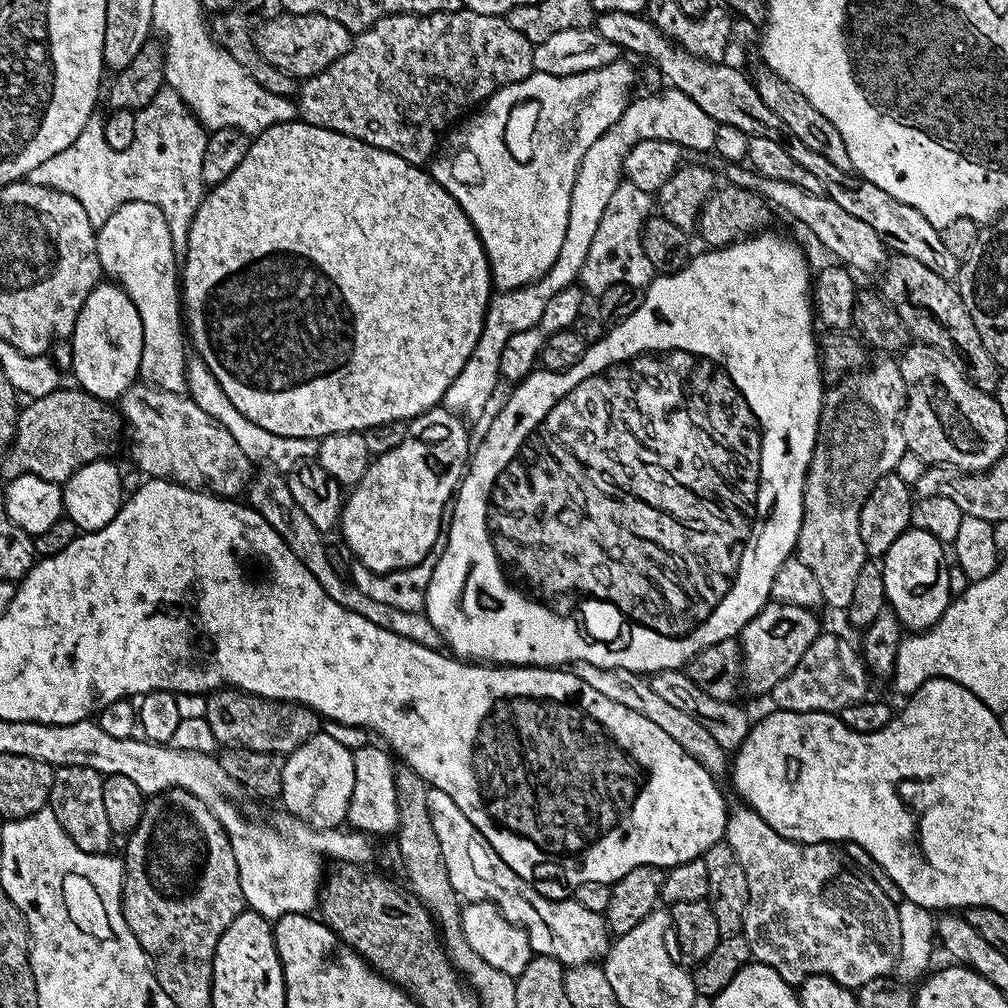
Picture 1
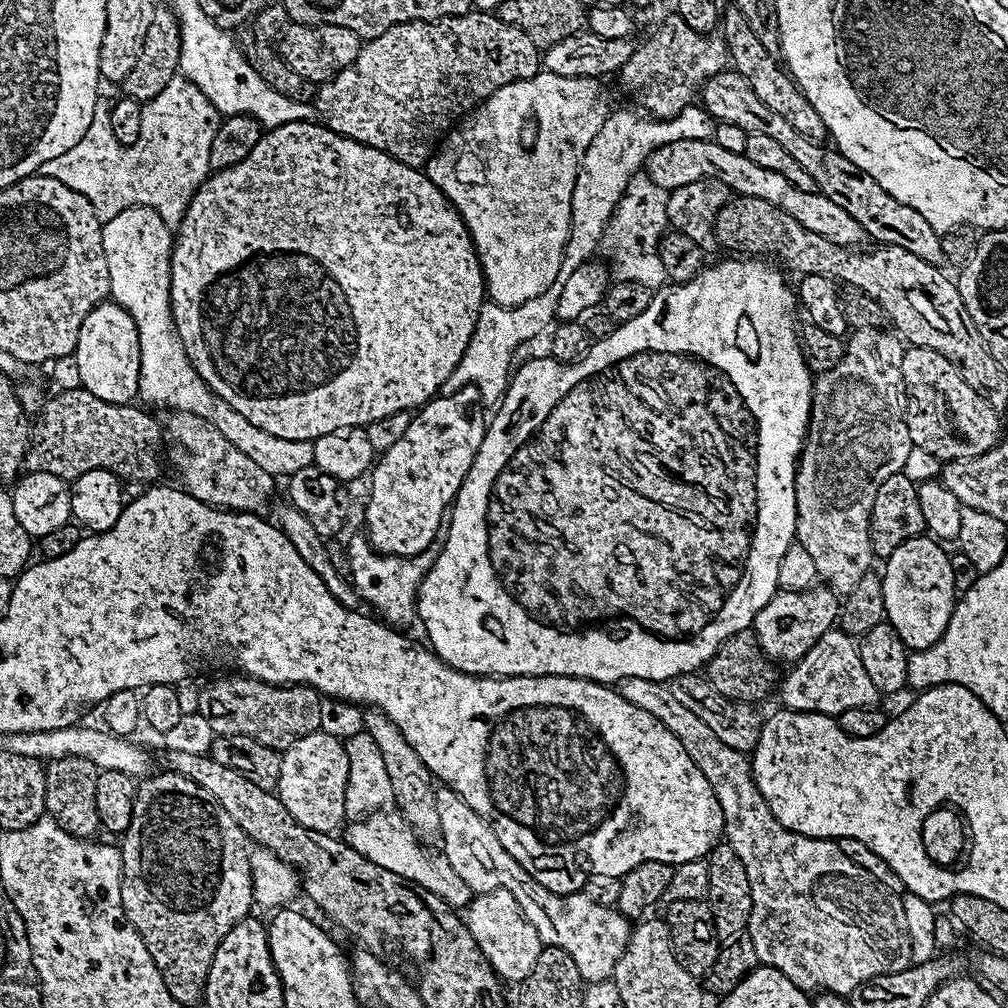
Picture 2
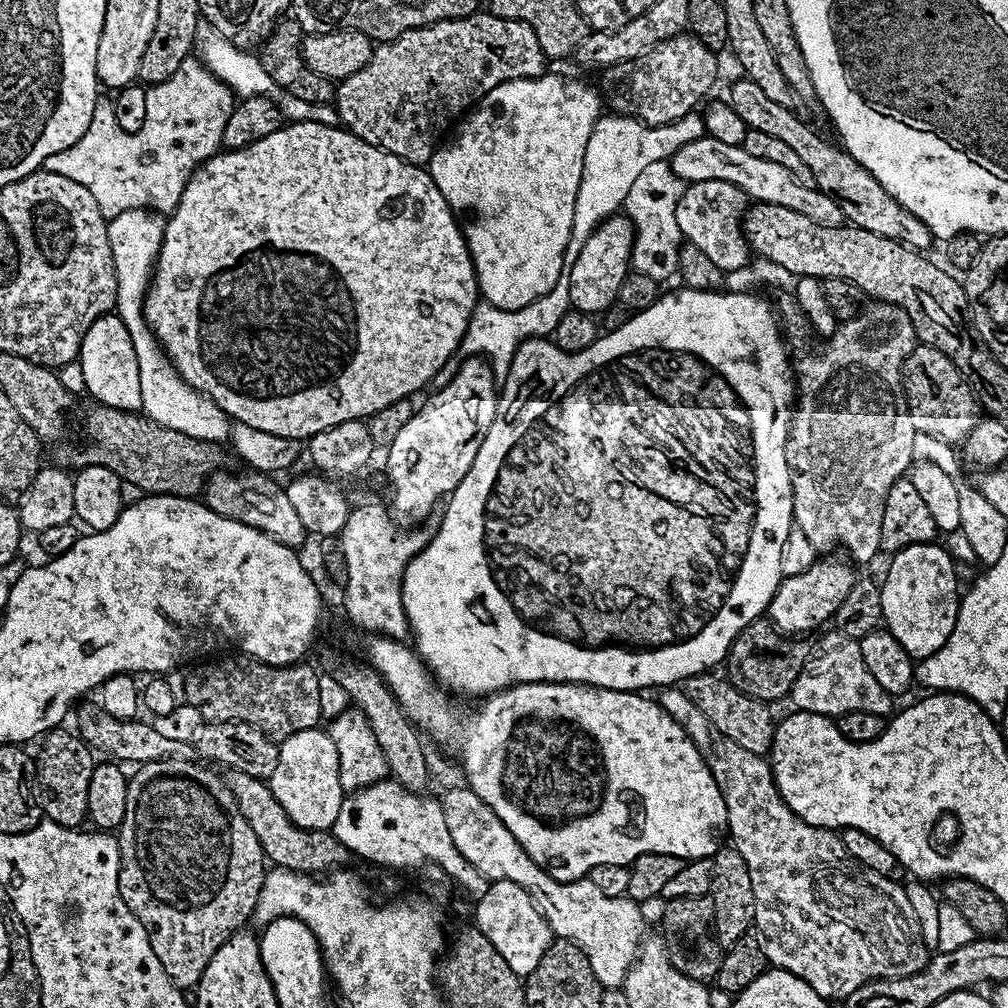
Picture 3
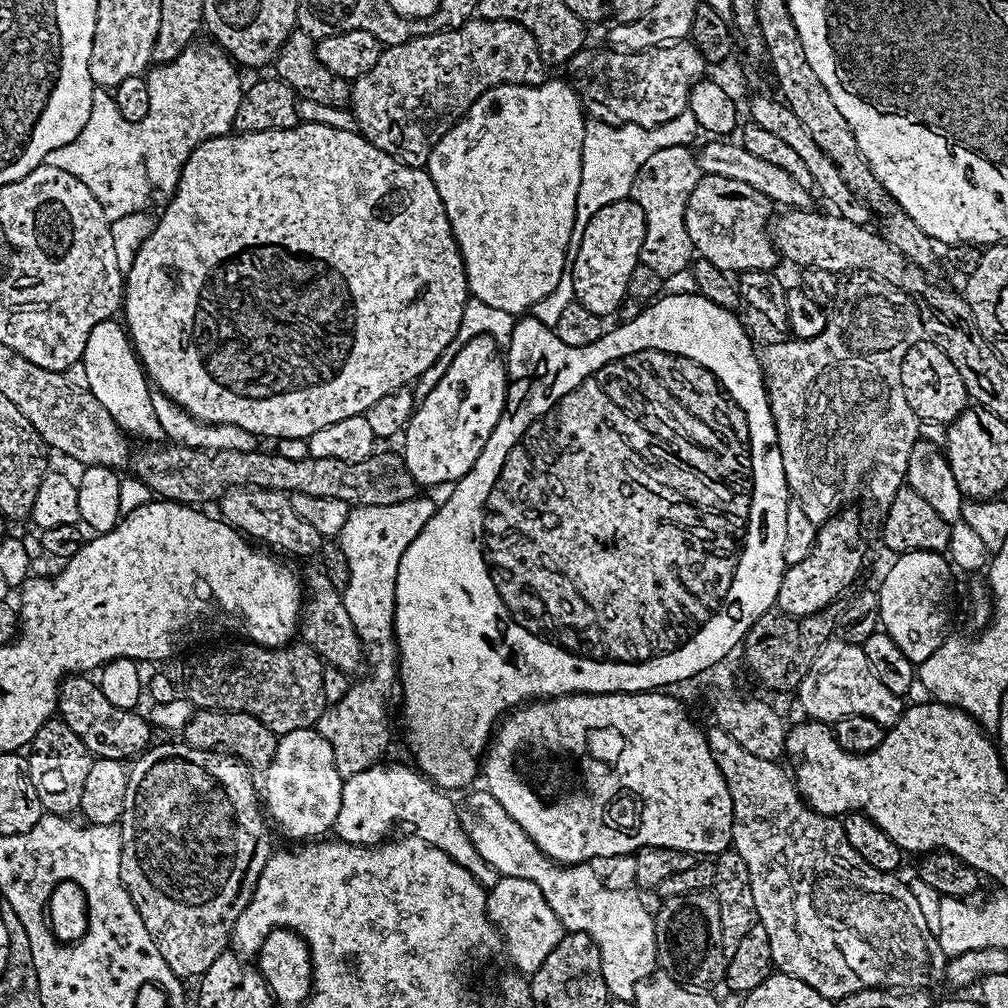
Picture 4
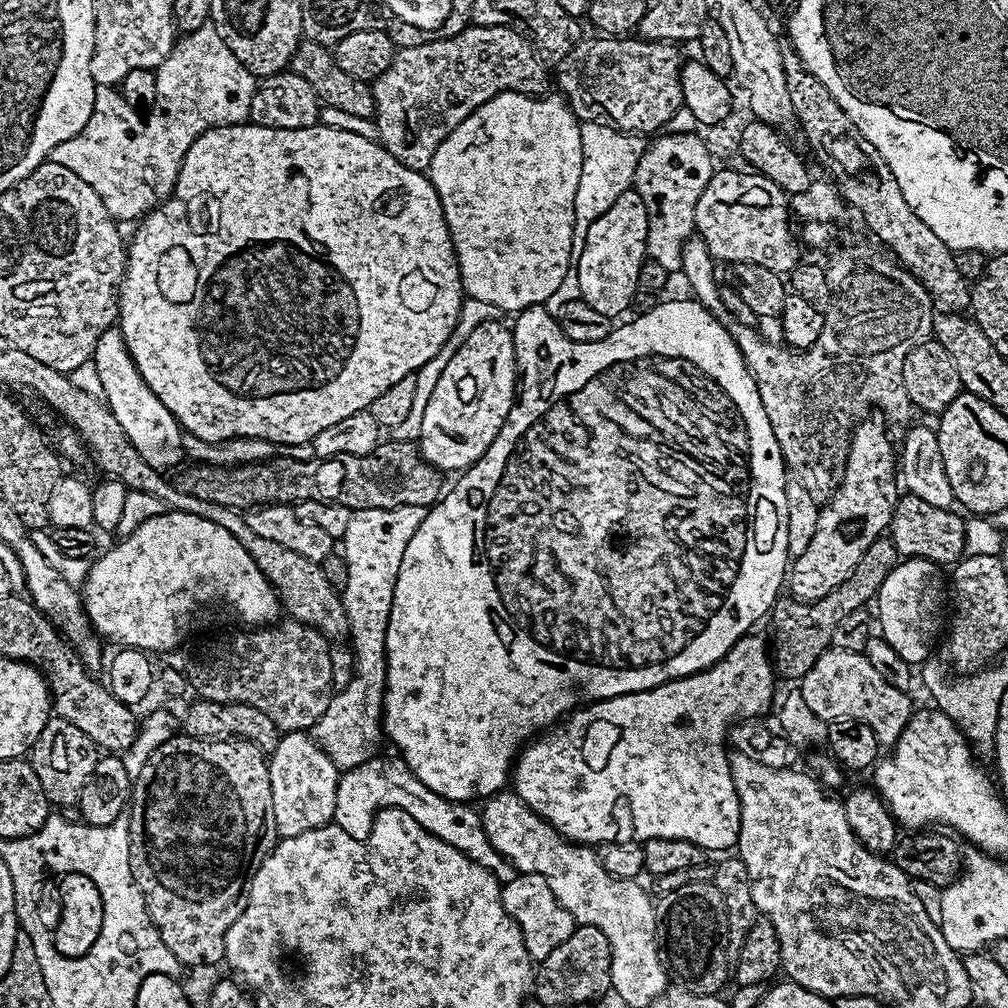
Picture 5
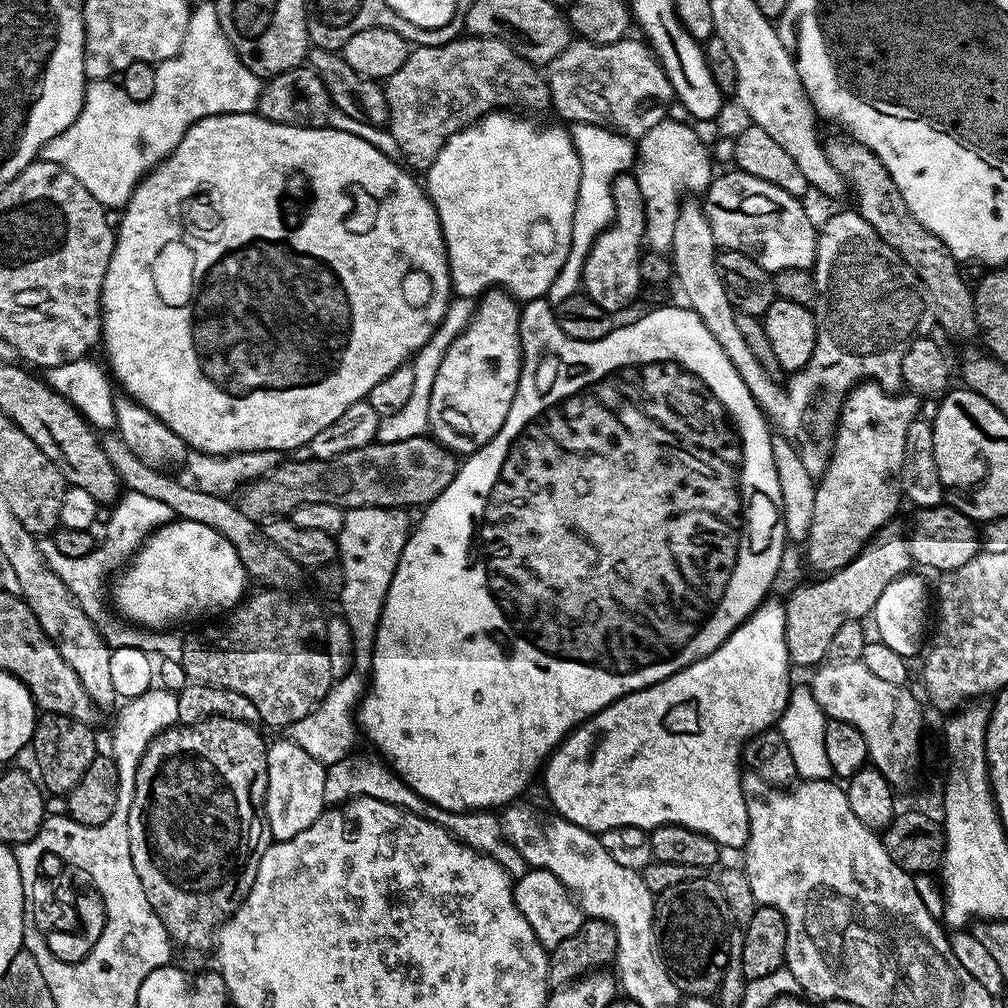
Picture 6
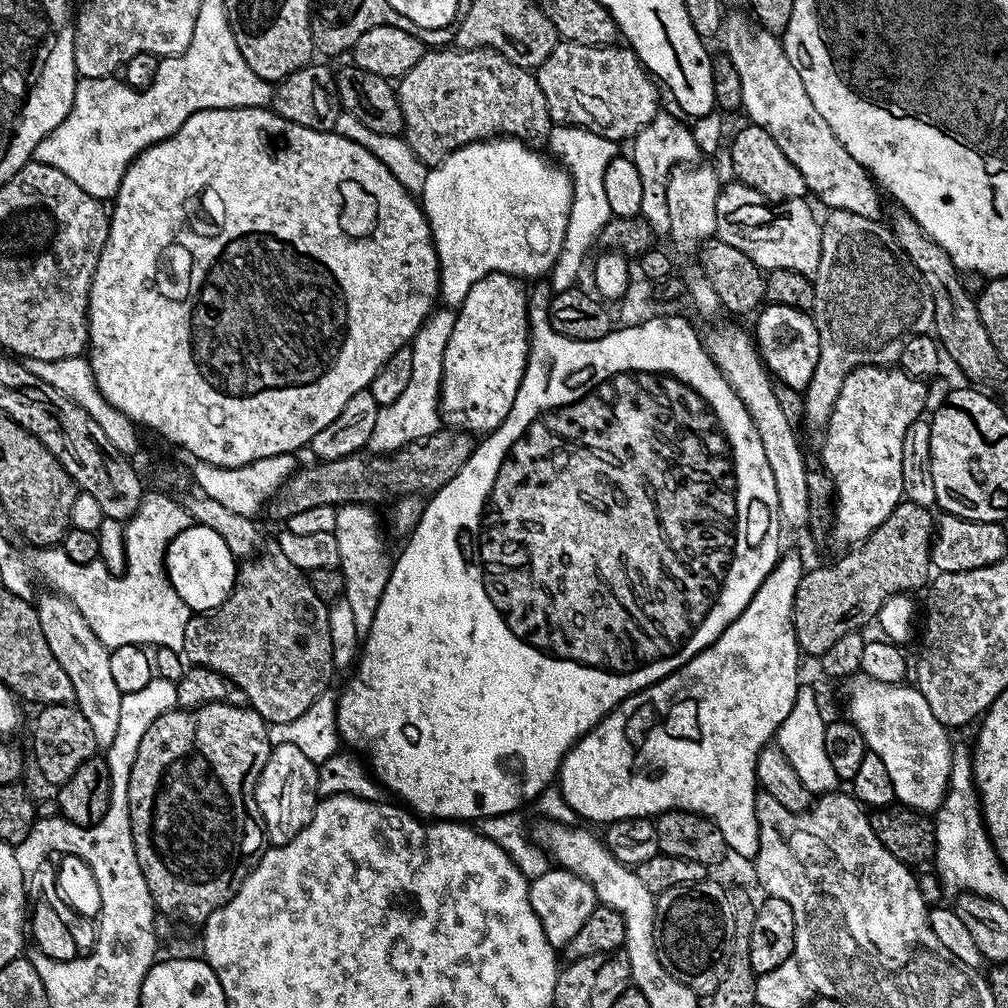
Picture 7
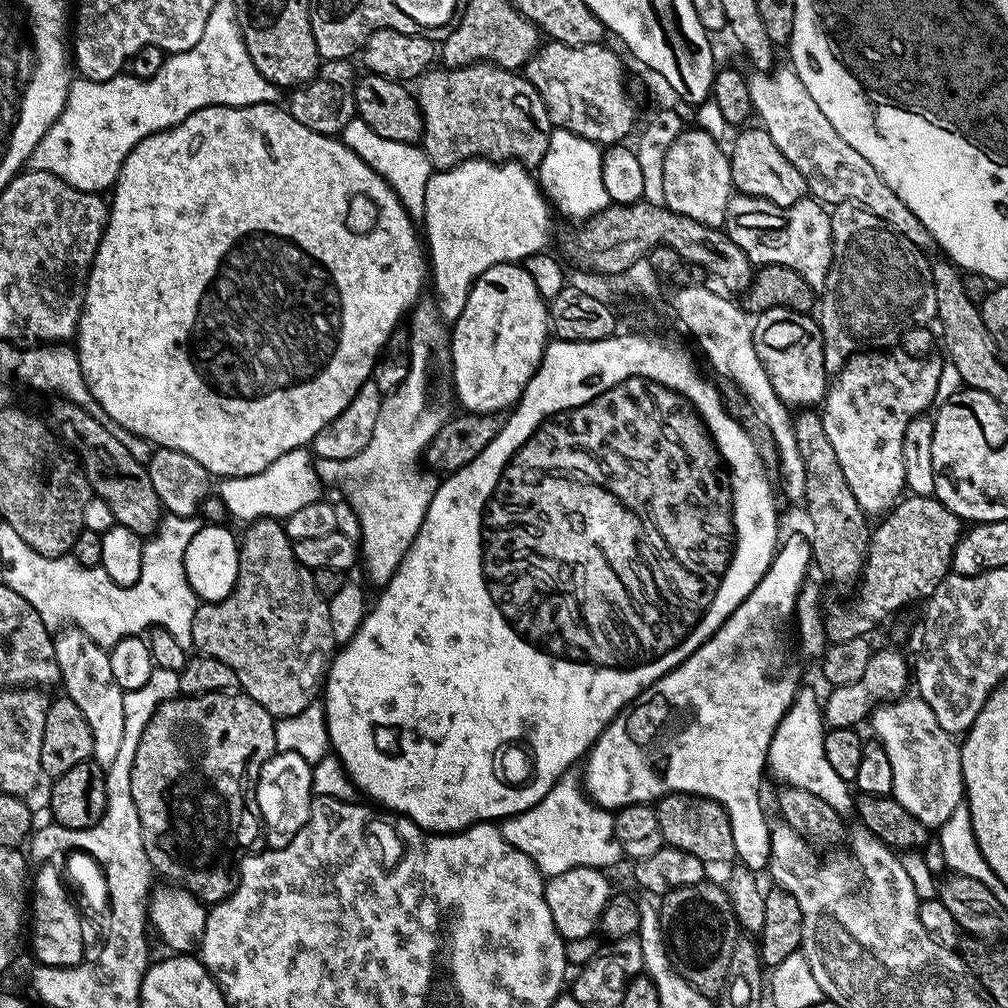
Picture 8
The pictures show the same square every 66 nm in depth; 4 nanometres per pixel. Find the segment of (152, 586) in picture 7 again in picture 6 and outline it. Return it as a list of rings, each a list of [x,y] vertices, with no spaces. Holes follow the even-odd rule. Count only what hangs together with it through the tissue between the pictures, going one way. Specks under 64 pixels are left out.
[[[125,491],[109,512],[112,513],[109,514],[108,525],[104,528],[104,540],[102,536],[98,546],[90,554],[86,554],[86,558],[62,558],[55,539],[52,538],[40,540],[42,554],[48,565],[54,570],[54,574],[58,574],[58,578],[62,578],[62,582],[68,587],[80,609],[90,617],[92,623],[100,631],[100,635],[103,636],[109,648],[140,648],[149,654],[161,652],[162,655],[169,656],[172,662],[179,661],[184,642],[179,635],[176,637],[172,633],[175,631],[145,630],[139,626],[129,626],[119,619],[111,620],[108,617],[108,608],[104,605],[106,585],[109,583],[108,571],[111,570],[112,564],[118,563],[119,560],[127,561],[135,556],[140,551],[140,547],[144,545],[144,541],[156,529],[172,523],[174,517],[170,506],[166,506],[166,502],[158,502],[158,498],[148,497],[147,494]]]

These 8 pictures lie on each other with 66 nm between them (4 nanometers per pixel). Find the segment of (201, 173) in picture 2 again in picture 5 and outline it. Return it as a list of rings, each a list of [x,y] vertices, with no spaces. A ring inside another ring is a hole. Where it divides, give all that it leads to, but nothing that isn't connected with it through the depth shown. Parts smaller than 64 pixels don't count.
[[[211,26],[183,33],[173,43],[172,53],[160,63],[155,73],[158,94],[154,106],[147,114],[137,114],[130,106],[126,106],[115,87],[97,87],[90,122],[86,122],[86,126],[81,132],[74,134],[74,138],[54,146],[50,157],[51,163],[66,166],[66,170],[74,170],[74,174],[78,174],[82,182],[89,184],[98,198],[104,199],[106,210],[117,222],[139,221],[172,194],[180,173],[180,164],[184,161],[186,150],[192,145],[193,137],[188,136],[186,125],[156,124],[156,120],[208,120],[204,122],[243,124],[248,120],[250,98],[254,98],[258,83],[257,77],[246,70],[246,66],[242,66],[242,62],[238,62],[234,54],[230,54],[230,46],[222,42],[218,30]]]

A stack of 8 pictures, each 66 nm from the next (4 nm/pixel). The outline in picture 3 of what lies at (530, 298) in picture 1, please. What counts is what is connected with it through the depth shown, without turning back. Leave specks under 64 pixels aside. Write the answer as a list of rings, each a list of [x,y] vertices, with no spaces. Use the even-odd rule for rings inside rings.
[[[604,114],[596,121],[590,134],[590,142],[586,142],[586,158],[582,162],[582,182],[578,186],[578,198],[574,202],[574,222],[570,230],[570,242],[564,255],[565,265],[578,262],[578,254],[582,246],[586,246],[586,238],[608,216],[615,216],[621,211],[630,186],[634,186],[634,178],[650,166],[650,162],[668,160],[686,142],[694,142],[705,135],[704,117],[700,114],[689,114],[678,118],[673,124],[646,124],[635,116]],[[566,266],[554,282],[554,286],[542,298],[530,302],[530,306],[522,306],[516,312],[507,312],[487,302],[477,303],[468,323],[466,334],[462,338],[458,352],[464,358],[483,358],[488,361],[492,375],[503,382],[508,377],[510,362],[524,340],[551,337],[554,326],[570,311],[570,267]]]

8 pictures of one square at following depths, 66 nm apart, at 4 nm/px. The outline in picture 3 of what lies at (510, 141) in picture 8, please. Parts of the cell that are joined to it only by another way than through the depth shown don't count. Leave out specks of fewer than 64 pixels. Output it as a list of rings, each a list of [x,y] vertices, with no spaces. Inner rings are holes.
[[[481,10],[466,18],[412,28],[396,40],[377,43],[370,62],[366,62],[358,74],[350,74],[350,78],[335,85],[334,107],[339,123],[362,142],[386,150],[407,164],[424,166],[441,143],[440,135],[448,127],[451,129],[486,93],[494,90],[494,86],[511,80],[535,80],[545,75],[544,64],[542,46],[538,46],[538,38],[534,38],[534,30],[530,30],[526,22],[498,18]]]

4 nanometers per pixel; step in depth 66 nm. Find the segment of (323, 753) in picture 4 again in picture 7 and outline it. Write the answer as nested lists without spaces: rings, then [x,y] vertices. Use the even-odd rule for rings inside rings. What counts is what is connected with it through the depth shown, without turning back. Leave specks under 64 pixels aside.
[[[278,744],[273,747],[256,783],[256,801],[264,819],[264,831],[269,845],[290,842],[310,822],[312,811],[318,803],[317,767],[313,760],[306,758],[306,754],[294,746]]]

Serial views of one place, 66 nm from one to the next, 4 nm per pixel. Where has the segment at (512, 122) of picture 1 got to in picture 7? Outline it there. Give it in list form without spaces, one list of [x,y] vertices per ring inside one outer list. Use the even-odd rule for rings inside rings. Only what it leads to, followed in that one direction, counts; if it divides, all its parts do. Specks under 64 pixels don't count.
[[[493,138],[462,146],[441,164],[429,167],[422,207],[440,263],[439,299],[447,307],[459,309],[466,294],[470,294],[470,286],[486,278],[486,274],[504,272],[517,278],[524,278],[524,275],[547,277],[559,260],[564,251],[568,211],[572,205],[572,178],[563,167],[555,168],[547,155],[539,156],[536,152],[539,151],[523,140]]]

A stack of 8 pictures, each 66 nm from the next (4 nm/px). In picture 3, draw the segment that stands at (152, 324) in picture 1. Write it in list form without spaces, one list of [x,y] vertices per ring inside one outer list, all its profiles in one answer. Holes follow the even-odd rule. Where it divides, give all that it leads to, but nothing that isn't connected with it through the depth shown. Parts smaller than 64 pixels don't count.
[[[151,208],[126,210],[108,220],[110,250],[114,254],[118,282],[114,312],[126,326],[130,342],[134,342],[134,354],[138,358],[138,378],[142,382],[140,408],[143,415],[158,422],[158,426],[166,426],[166,430],[178,430],[178,434],[186,434],[199,440],[224,442],[230,436],[230,417],[207,396],[192,389],[175,368],[170,366],[156,343],[156,335],[144,320],[144,297],[152,278],[156,255],[160,253],[162,246],[165,223],[165,217]]]

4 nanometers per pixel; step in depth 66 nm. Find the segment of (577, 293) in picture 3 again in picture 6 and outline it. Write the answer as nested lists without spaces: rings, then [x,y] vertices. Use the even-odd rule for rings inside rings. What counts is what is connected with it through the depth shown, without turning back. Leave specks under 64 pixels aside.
[[[625,174],[616,176],[612,183],[612,218],[613,223],[609,224],[598,239],[592,244],[590,254],[584,263],[584,274],[582,277],[583,295],[590,297],[602,310],[619,314],[623,308],[628,308],[632,304],[632,299],[642,291],[640,275],[638,274],[638,262],[640,254],[645,247],[644,227],[646,226],[646,206],[642,202],[642,190],[638,186],[635,175]]]

